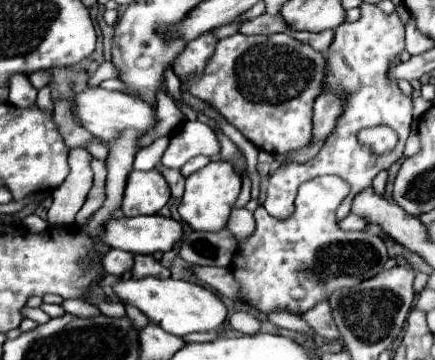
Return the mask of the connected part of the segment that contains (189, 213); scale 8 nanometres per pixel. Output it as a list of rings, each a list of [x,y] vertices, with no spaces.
[[[211,161],[209,165],[205,165],[203,169],[187,177],[185,193],[179,203],[179,215],[183,223],[187,223],[193,231],[217,233],[227,227],[229,215],[239,197],[239,191],[241,191],[241,177],[233,169],[233,165],[223,163],[223,161]]]

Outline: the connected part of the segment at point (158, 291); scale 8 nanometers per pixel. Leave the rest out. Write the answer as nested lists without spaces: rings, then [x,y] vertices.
[[[143,277],[143,279],[121,279],[115,285],[115,293],[121,297],[123,303],[131,303],[141,309],[151,323],[157,323],[167,333],[173,335],[189,335],[199,331],[213,331],[219,329],[227,317],[227,307],[223,301],[211,291],[191,281],[177,281],[177,279],[157,279],[157,277]]]

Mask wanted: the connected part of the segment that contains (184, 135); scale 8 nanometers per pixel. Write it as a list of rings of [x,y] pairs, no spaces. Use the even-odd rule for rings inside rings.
[[[187,121],[177,133],[171,135],[171,143],[161,159],[165,167],[181,169],[189,159],[197,155],[213,157],[221,149],[221,143],[215,131],[201,121]]]

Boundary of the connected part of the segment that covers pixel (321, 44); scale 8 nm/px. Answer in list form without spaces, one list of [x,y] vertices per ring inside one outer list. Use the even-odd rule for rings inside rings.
[[[297,31],[297,33],[291,33],[295,39],[303,41],[303,43],[309,43],[313,49],[317,51],[325,51],[329,49],[329,45],[333,43],[333,31],[321,31],[321,33],[309,33],[309,31]]]

